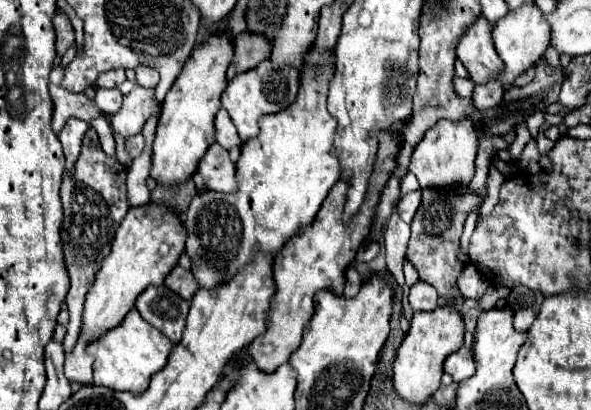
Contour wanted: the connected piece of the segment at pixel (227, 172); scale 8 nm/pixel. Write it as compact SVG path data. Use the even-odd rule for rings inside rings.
M213 143L203 161L199 163L197 171L203 175L205 183L209 189L213 191L223 191L223 193L233 193L237 189L237 181L235 181L235 163L229 159L229 153Z

